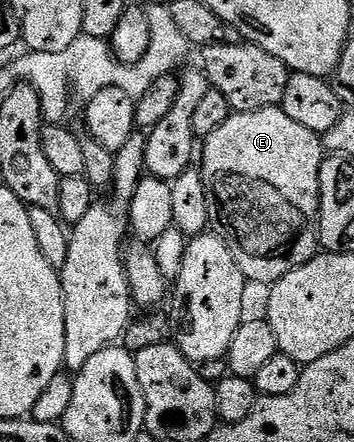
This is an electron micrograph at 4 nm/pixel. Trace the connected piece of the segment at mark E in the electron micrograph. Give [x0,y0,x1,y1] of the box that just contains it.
[199,106,326,286]

